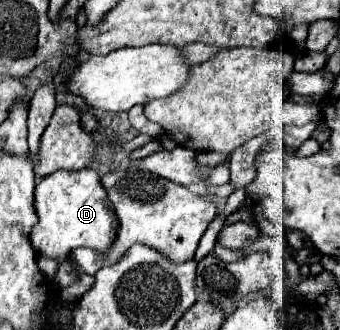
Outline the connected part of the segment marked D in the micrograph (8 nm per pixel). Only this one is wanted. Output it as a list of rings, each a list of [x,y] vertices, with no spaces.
[[[85,168],[77,172],[57,170],[35,186],[35,208],[39,222],[31,230],[31,242],[39,256],[65,260],[73,248],[85,246],[97,254],[105,254],[115,242],[117,214],[107,202],[105,188],[95,170]]]

